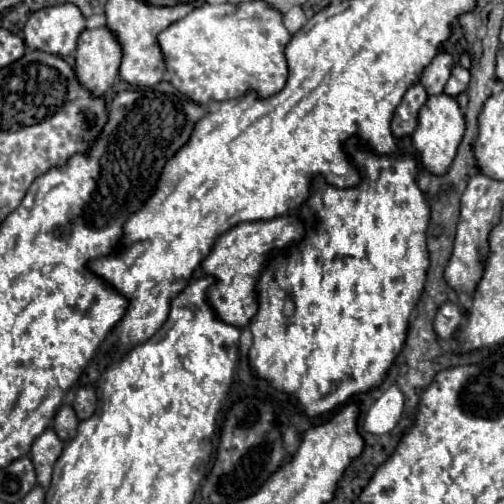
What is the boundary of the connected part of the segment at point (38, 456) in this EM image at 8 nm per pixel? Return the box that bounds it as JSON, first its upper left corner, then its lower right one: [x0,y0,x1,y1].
[31,428,63,488]

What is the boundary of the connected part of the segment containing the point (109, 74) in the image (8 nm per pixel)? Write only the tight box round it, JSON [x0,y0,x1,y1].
[75,26,121,96]

